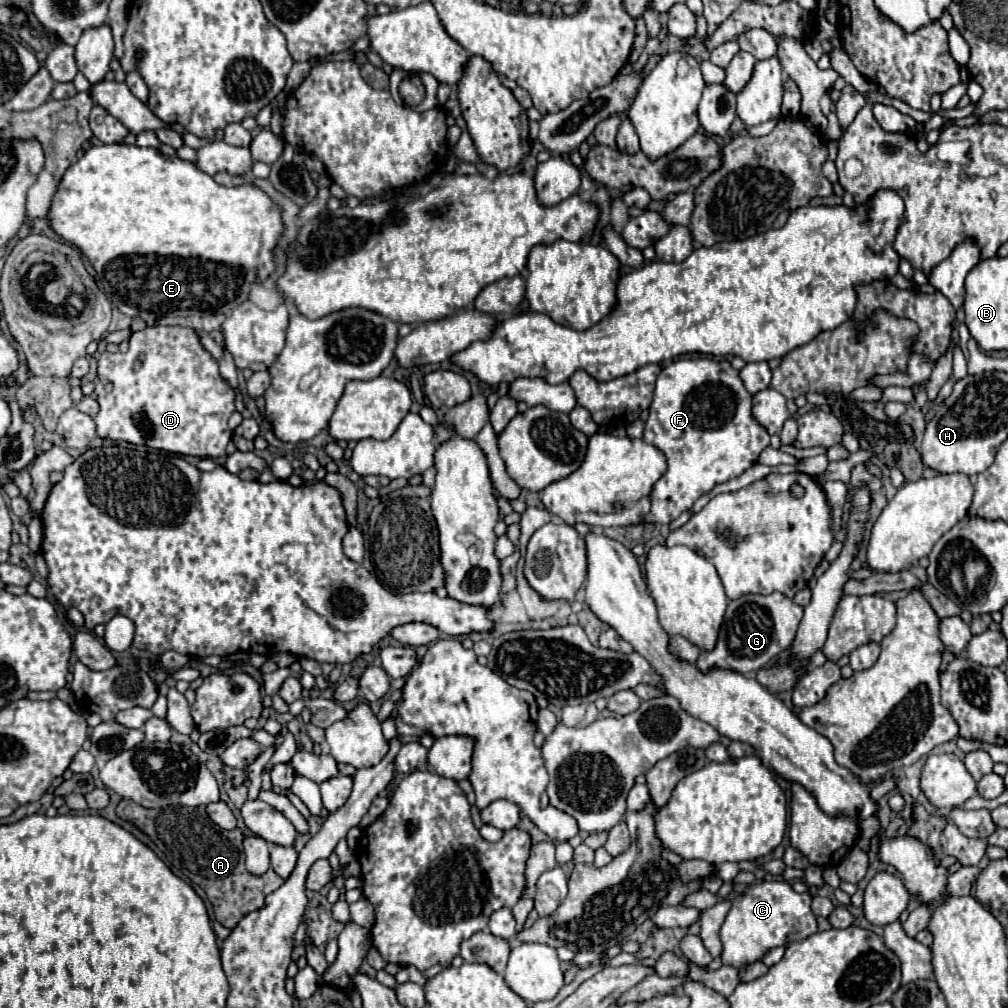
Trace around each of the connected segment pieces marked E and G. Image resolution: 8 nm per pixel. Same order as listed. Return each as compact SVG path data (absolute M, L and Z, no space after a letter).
M92 145L80 161L76 161L70 171L66 171L50 207L50 223L52 229L72 245L76 245L84 257L92 263L98 275L100 289L108 295L108 299L128 317L144 319L148 325L162 317L202 317L202 315L230 315L236 305L244 303L250 293L252 283L264 283L274 271L276 263L272 259L272 251L280 243L280 237L284 235L284 219L282 209L256 185L238 185L238 187L224 187L218 185L208 173L200 171L194 163L178 159L178 157L166 157L158 149L152 147L136 147L136 145Z
M744 595L742 599L730 601L726 609L726 621L720 627L718 643L714 651L700 653L696 667L702 673L710 669L732 669L736 673L760 671L794 641L794 633L802 621L802 607L794 605L792 599L784 595Z

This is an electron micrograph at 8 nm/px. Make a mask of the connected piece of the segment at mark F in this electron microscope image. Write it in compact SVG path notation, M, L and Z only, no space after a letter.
M676 359L668 363L656 379L650 417L646 421L644 441L658 447L668 459L668 471L654 485L652 509L646 517L648 523L670 523L680 513L688 511L698 497L712 491L716 485L740 477L750 469L762 449L770 444L770 435L752 415L752 395L746 391L738 371L728 359Z

